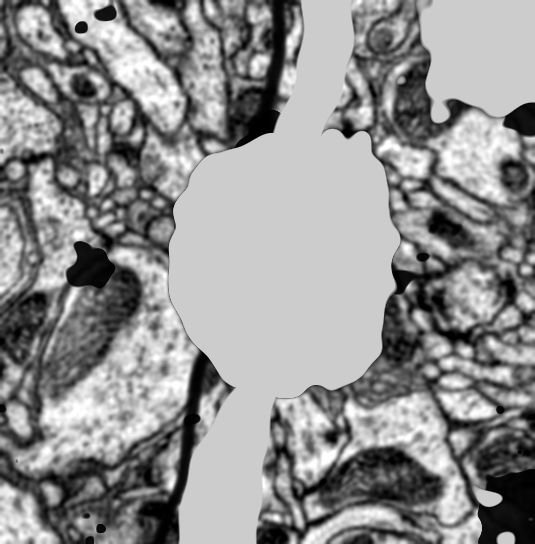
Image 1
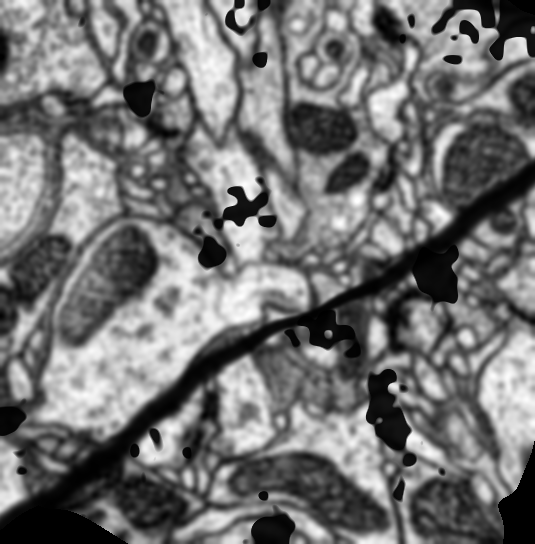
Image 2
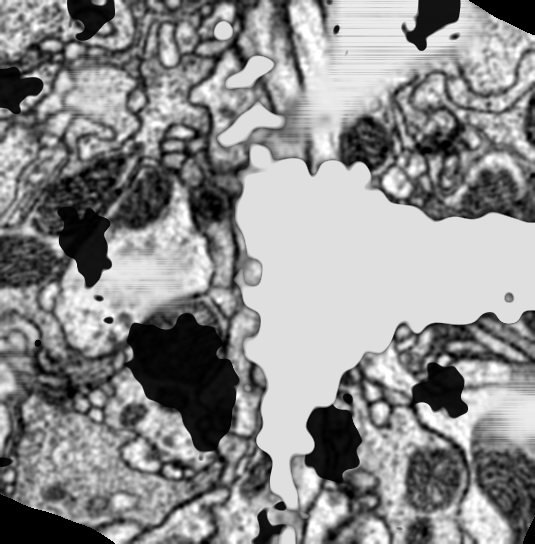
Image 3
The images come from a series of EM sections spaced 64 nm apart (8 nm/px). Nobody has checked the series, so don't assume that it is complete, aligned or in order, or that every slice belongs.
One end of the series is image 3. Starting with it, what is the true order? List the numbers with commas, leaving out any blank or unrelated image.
3, 2, 1

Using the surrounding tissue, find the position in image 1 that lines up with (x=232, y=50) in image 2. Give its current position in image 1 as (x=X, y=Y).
(x=175, y=65)

